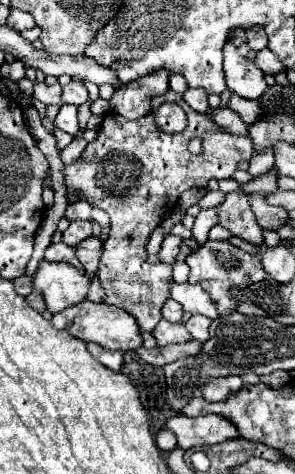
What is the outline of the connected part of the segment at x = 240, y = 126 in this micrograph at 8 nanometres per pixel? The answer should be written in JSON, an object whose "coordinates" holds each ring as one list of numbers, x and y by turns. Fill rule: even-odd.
{"coordinates":[[222,109,222,111,216,111,212,115,214,115,214,121,216,121,218,127,226,127,230,133,244,133,244,135,248,135,246,123,240,119,240,115,236,111]]}

